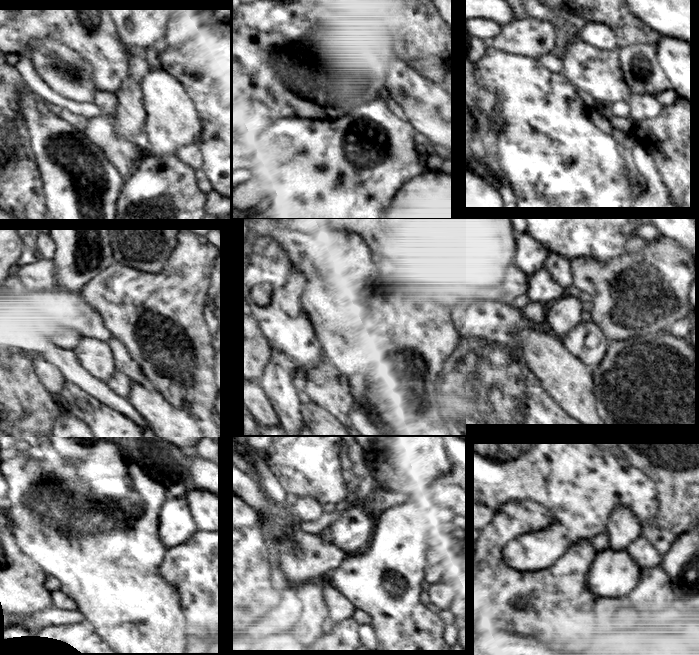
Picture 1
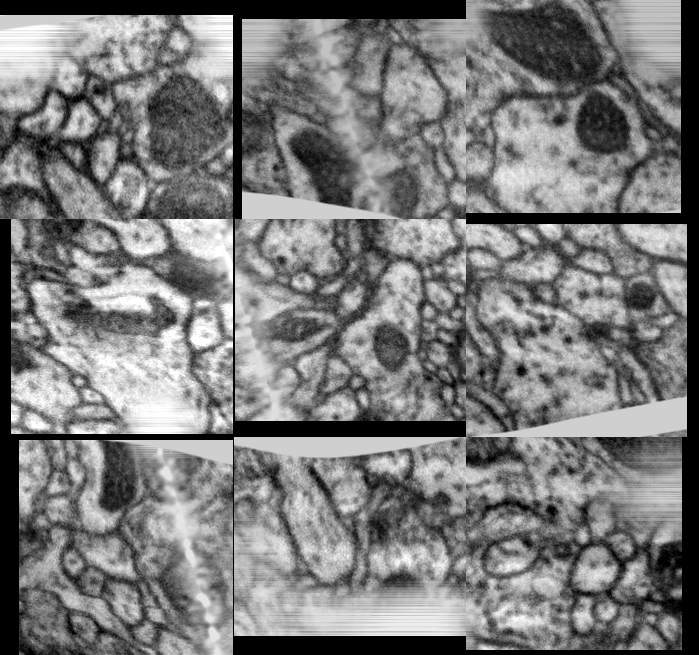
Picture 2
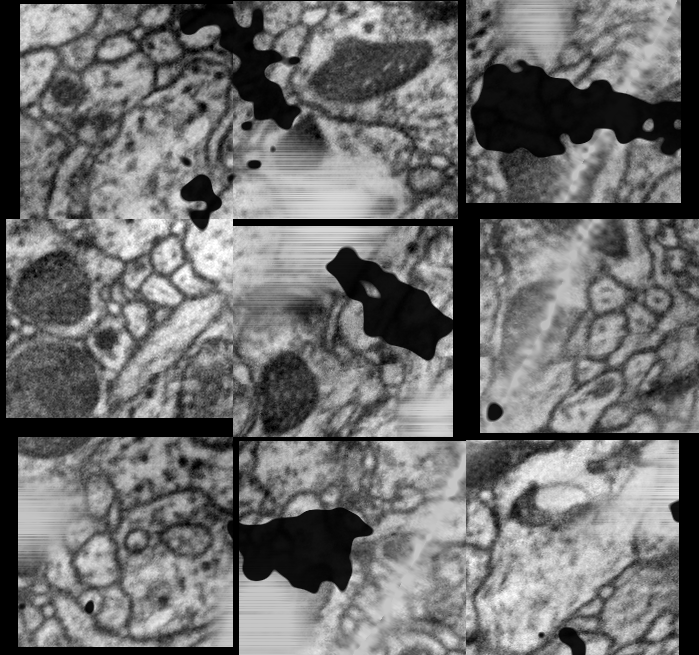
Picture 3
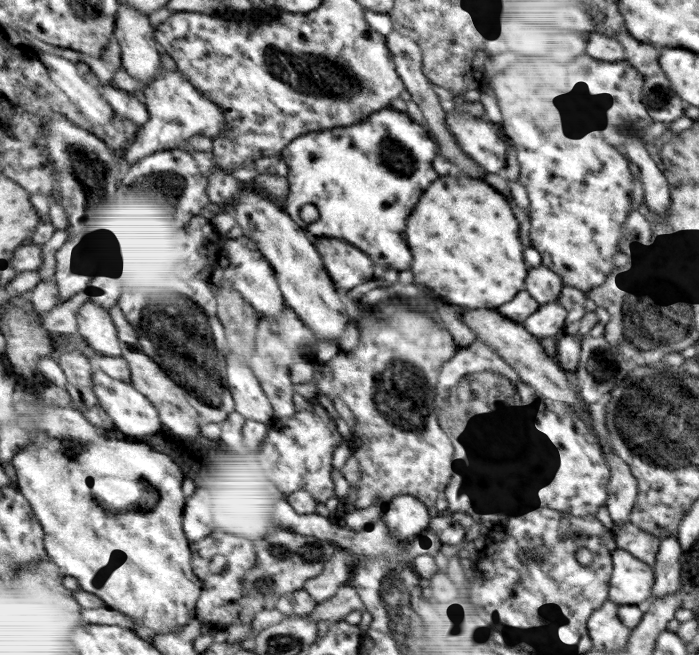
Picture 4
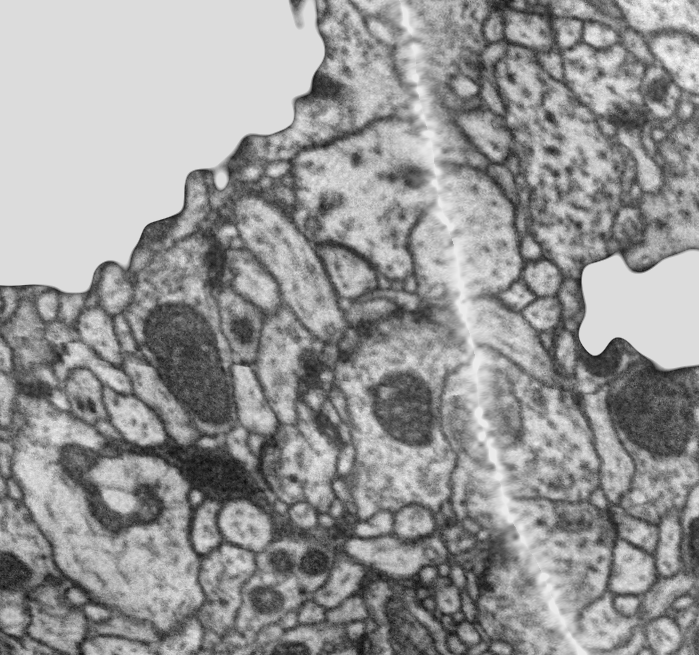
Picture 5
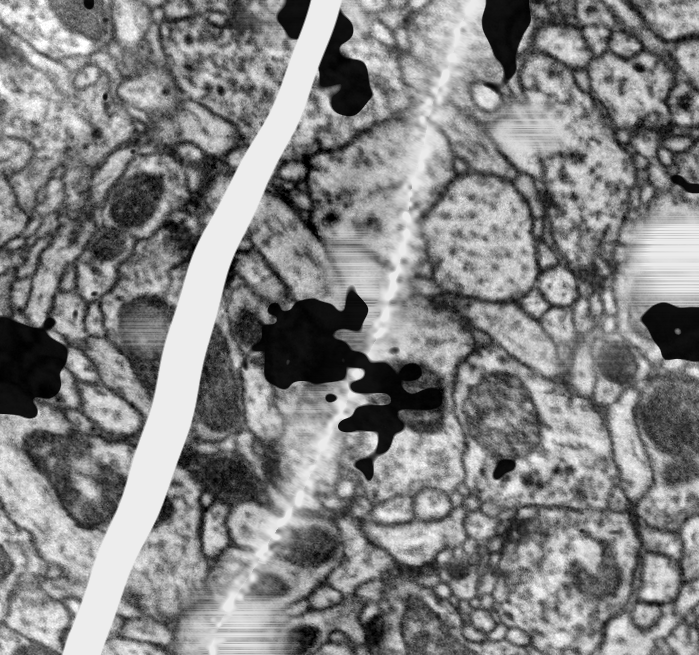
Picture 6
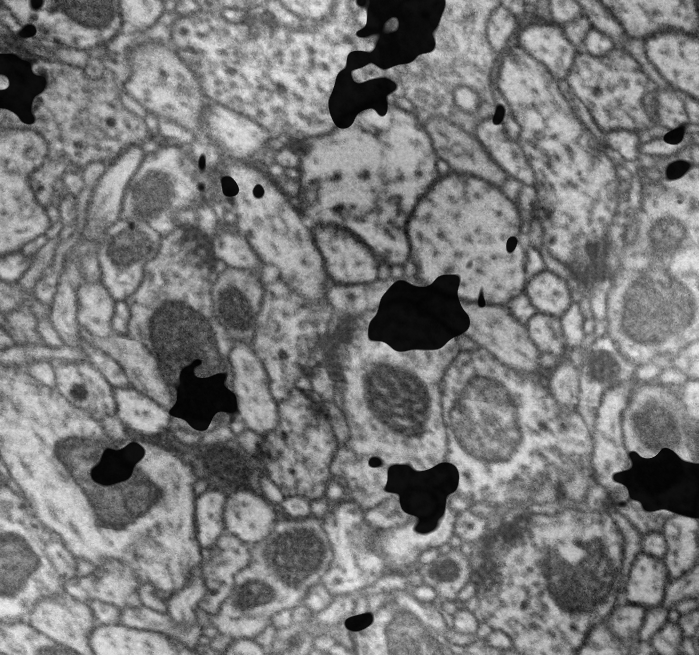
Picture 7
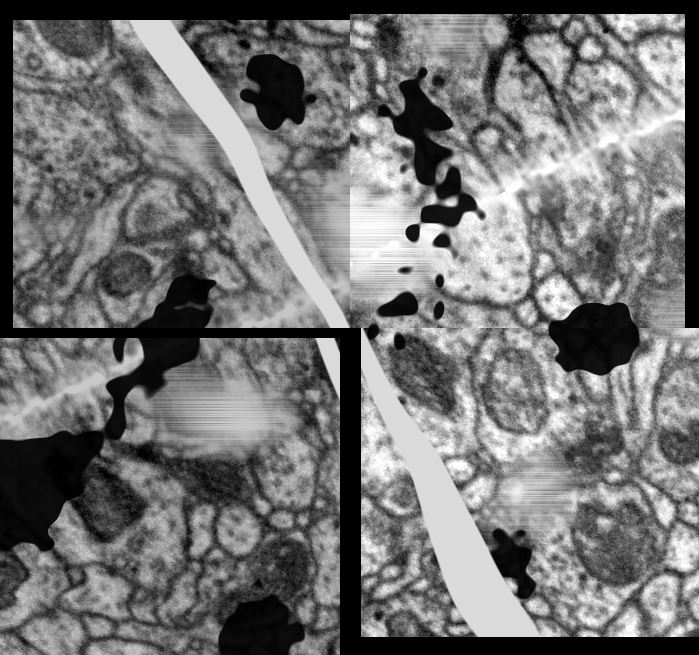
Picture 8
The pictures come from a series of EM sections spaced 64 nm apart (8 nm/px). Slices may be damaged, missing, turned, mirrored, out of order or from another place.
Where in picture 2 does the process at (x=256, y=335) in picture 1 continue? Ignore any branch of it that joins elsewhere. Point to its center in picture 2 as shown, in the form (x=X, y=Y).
(x=238, y=562)

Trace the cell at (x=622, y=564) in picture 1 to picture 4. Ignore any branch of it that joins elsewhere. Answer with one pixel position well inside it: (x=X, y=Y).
(x=632, y=582)

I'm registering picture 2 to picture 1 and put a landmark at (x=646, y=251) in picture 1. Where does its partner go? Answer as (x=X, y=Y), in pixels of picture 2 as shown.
(x=186, y=67)

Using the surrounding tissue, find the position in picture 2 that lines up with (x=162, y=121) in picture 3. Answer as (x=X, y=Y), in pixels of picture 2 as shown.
(x=546, y=333)

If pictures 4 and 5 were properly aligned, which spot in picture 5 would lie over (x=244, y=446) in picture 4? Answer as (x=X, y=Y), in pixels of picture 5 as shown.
(x=247, y=457)

